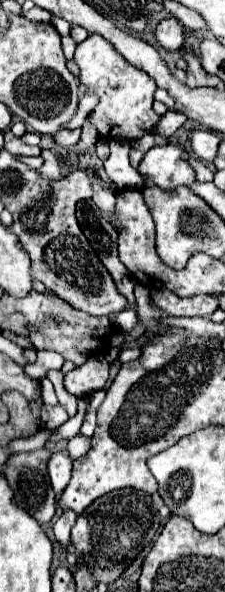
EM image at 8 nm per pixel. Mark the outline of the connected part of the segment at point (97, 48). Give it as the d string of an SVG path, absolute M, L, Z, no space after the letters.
M90 35L76 47L74 61L80 69L78 81L84 85L86 93L94 93L100 99L98 105L90 111L90 121L96 127L100 139L136 141L142 135L154 131L162 117L152 109L156 85L150 81L150 77L146 77L146 73L140 73L140 69L134 69L128 61L122 61L110 43L96 35Z

